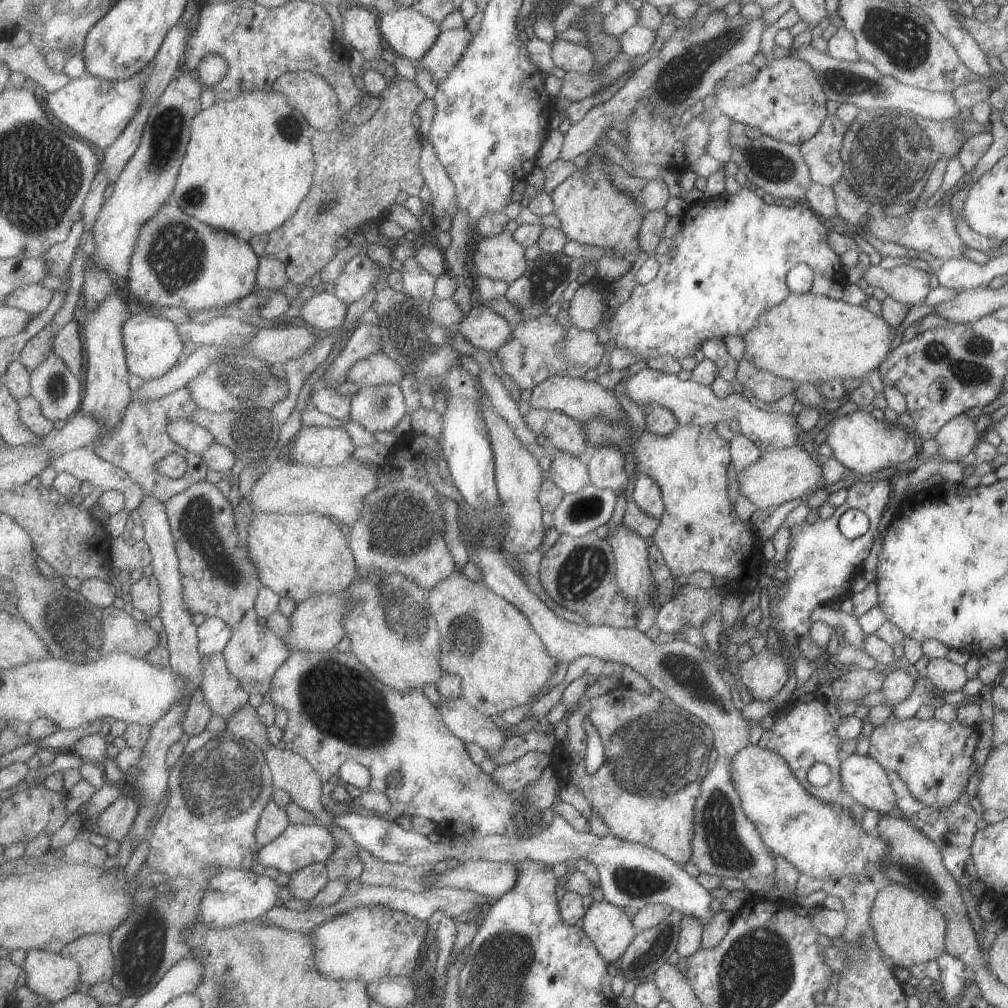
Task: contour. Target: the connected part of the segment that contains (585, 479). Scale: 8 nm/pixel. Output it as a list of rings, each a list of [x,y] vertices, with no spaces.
[[[569,451],[559,452],[549,473],[567,494],[581,492],[590,484],[586,460]]]

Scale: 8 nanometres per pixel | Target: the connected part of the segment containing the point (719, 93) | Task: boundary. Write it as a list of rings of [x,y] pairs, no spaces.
[[[782,56],[782,58],[776,58],[772,62],[768,61],[766,66],[758,68],[753,81],[741,88],[730,89],[718,86],[718,90],[716,88],[712,94],[715,94],[713,99],[714,111],[723,113],[733,122],[758,129],[762,135],[792,145],[800,146],[813,138],[820,131],[828,116],[828,101],[814,68],[811,68],[804,60],[792,56]]]

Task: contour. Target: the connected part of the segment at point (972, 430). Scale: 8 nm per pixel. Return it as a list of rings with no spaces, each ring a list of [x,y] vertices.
[[[963,413],[942,426],[935,439],[938,443],[938,454],[946,462],[958,462],[974,451],[982,440],[982,433],[976,430],[975,420]]]

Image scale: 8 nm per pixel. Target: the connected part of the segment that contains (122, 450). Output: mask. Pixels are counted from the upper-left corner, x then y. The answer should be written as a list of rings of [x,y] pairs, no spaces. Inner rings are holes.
[[[190,386],[174,392],[164,399],[151,402],[134,401],[129,406],[125,420],[97,444],[95,452],[106,461],[120,466],[134,481],[138,482],[148,495],[155,495],[164,503],[178,494],[188,491],[198,482],[208,478],[208,464],[202,455],[192,454],[186,448],[174,441],[170,426],[175,421],[187,419],[194,421],[195,413],[201,410],[199,403],[194,399]],[[174,452],[182,452],[189,463],[189,474],[182,479],[170,479],[157,472],[157,463]]]

